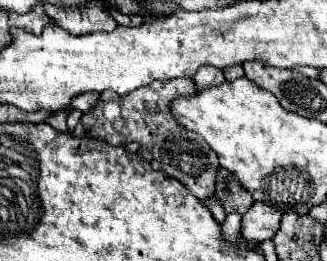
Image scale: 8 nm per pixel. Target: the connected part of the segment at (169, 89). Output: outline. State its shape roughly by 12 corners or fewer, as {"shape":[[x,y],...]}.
{"shape":[[193,78],[103,92],[73,136],[139,142],[197,198],[217,154],[171,116]]}

